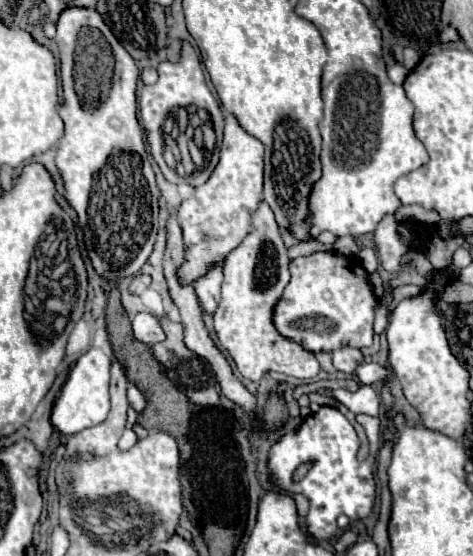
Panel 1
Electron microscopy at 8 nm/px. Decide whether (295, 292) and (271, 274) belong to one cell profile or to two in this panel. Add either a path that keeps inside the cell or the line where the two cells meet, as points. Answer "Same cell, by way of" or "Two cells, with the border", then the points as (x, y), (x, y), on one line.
Two cells, with the border (291, 259), (289, 263), (291, 278), (283, 291), (282, 297), (278, 300), (277, 305), (274, 306), (273, 323), (277, 327), (278, 334), (303, 346)

